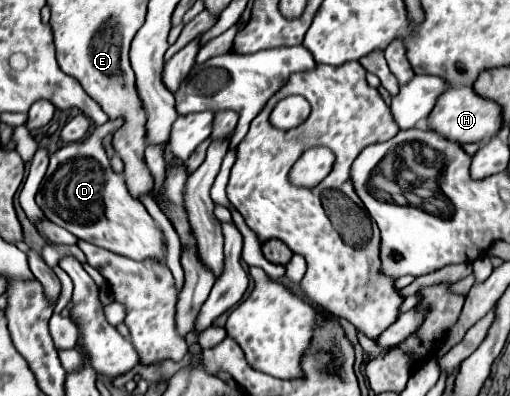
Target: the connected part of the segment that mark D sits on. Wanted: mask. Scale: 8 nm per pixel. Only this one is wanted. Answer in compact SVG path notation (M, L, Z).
M122 119L108 121L88 139L54 151L50 155L48 171L36 193L36 203L52 223L68 229L78 239L134 261L144 261L150 257L162 259L164 239L160 227L150 217L146 207L128 193L124 177L112 171L110 159L106 159L106 151L102 147L102 139L113 134L120 125Z

